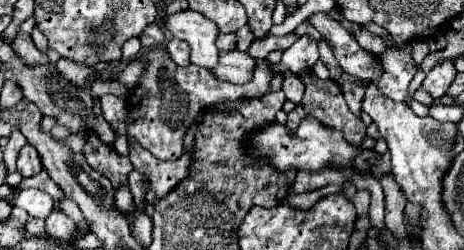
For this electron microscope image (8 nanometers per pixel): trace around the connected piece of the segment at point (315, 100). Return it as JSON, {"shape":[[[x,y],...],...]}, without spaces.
{"shape":[[[303,70],[303,74],[297,74],[297,76],[299,76],[299,80],[305,84],[305,96],[303,96],[303,104],[299,104],[299,106],[295,108],[295,112],[293,112],[293,116],[297,116],[297,118],[293,118],[293,124],[287,122],[289,132],[295,132],[295,126],[297,126],[297,120],[299,120],[299,118],[313,116],[313,118],[317,118],[321,124],[325,124],[327,128],[333,128],[333,130],[343,132],[343,136],[345,136],[345,140],[349,140],[349,144],[361,146],[361,142],[363,142],[363,138],[365,138],[365,124],[361,122],[361,118],[353,116],[351,110],[347,108],[347,102],[345,102],[345,98],[343,98],[343,92],[341,92],[339,84],[333,82],[333,80],[319,80],[311,70]]]}

